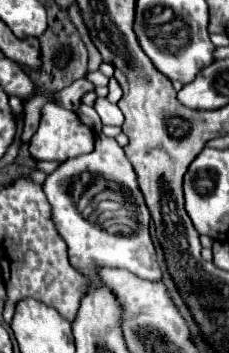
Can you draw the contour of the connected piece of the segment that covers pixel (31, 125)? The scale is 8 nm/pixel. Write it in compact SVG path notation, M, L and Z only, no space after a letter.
M36 95L34 99L30 99L30 101L24 105L26 117L24 117L24 129L22 129L22 135L20 135L20 141L22 141L22 143L28 143L30 137L34 135L34 131L38 129L40 107L42 107L46 101L50 101L50 97L46 97L46 95Z

